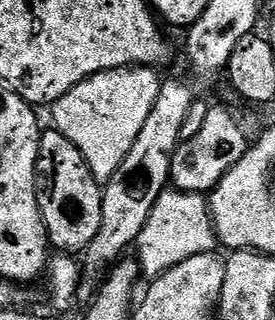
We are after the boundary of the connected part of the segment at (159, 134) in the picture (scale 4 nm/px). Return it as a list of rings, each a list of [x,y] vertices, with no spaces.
[[[164,80],[160,84],[153,111],[149,111],[149,119],[145,119],[145,125],[137,135],[133,147],[129,148],[124,162],[116,173],[105,181],[101,231],[97,231],[97,239],[93,239],[93,243],[89,243],[85,250],[85,273],[88,278],[97,276],[99,272],[102,274],[108,267],[116,264],[126,254],[123,252],[138,242],[142,229],[149,222],[154,204],[168,188],[171,160],[175,148],[179,146],[181,127],[185,124],[185,115],[189,115],[189,109],[196,101],[194,91],[183,81]]]

